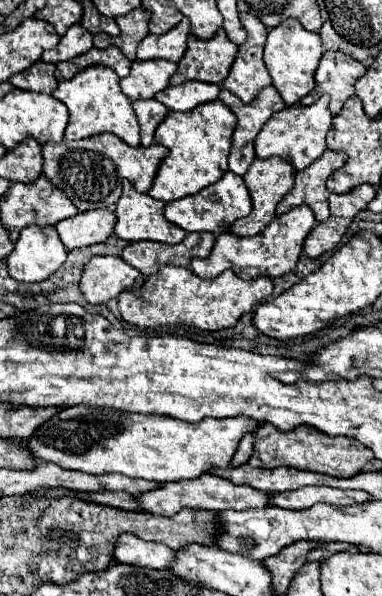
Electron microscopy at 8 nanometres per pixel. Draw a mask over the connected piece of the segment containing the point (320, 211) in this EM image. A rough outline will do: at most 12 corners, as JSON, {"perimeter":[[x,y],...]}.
{"perimeter":[[324,151],[296,173],[294,189],[276,215],[308,205],[318,221],[330,217],[328,177],[342,167],[342,151]]}

